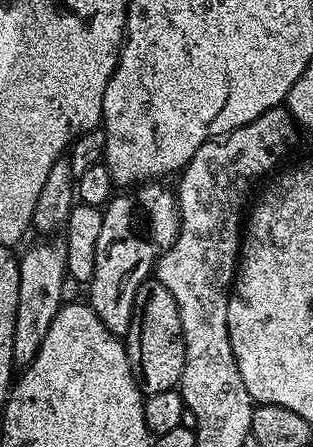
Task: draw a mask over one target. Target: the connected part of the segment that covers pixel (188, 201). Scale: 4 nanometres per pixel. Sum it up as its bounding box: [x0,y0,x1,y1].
[156,106,296,384]

